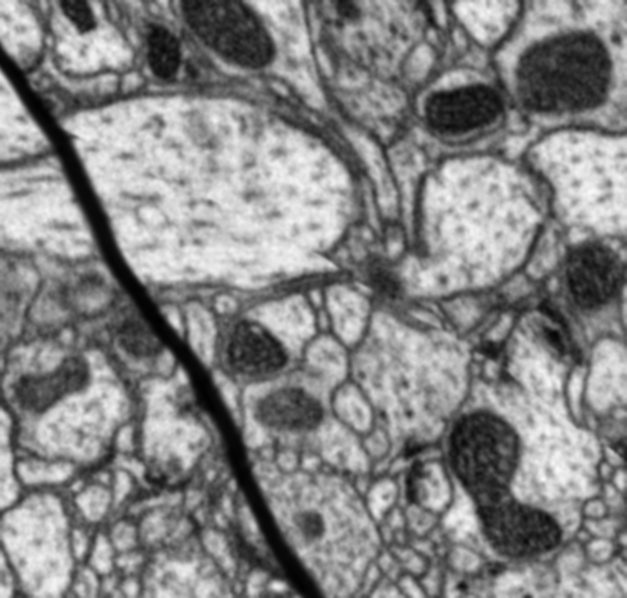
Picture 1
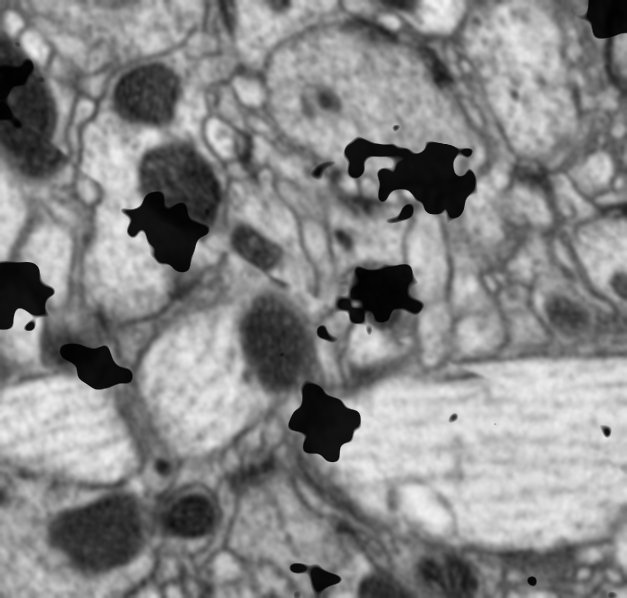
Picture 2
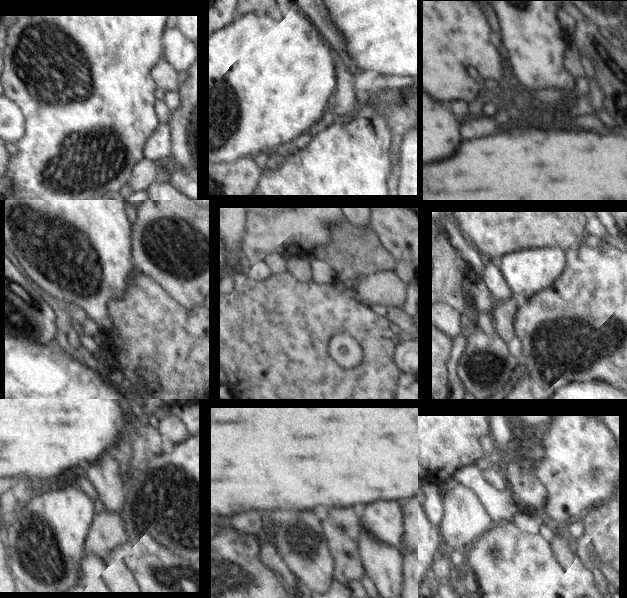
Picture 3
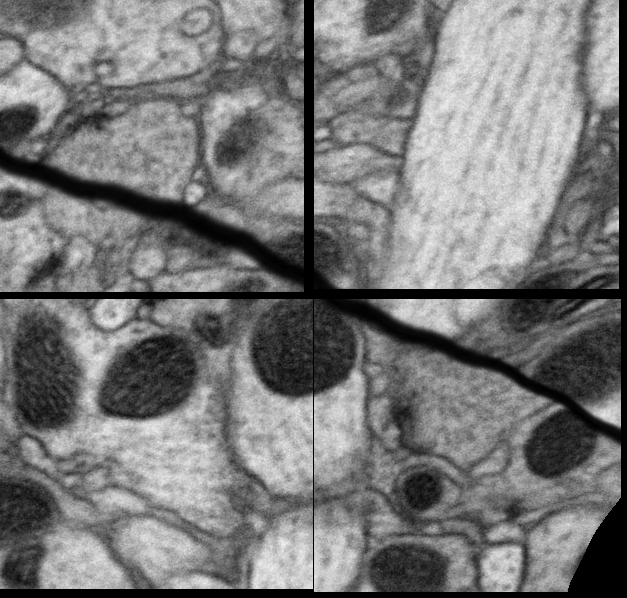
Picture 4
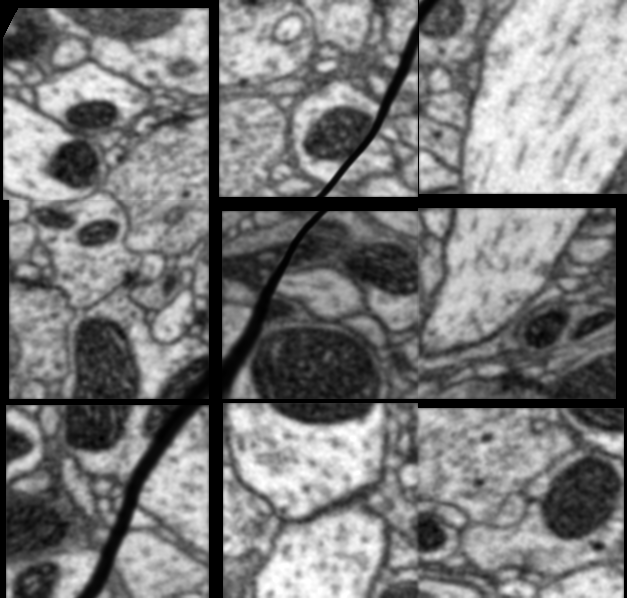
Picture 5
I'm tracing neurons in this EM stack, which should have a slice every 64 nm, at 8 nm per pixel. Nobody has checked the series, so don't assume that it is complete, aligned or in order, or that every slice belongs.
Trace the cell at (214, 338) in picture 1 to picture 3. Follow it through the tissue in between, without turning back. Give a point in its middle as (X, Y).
(416, 520)

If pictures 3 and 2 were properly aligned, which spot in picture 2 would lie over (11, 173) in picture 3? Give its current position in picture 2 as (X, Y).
(213, 83)

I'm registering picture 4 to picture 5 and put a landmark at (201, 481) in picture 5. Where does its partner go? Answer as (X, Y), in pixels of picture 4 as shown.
(205, 467)

